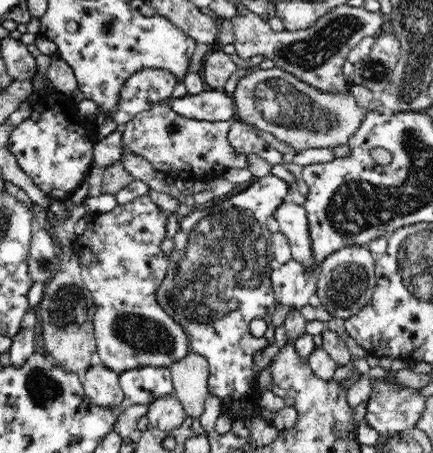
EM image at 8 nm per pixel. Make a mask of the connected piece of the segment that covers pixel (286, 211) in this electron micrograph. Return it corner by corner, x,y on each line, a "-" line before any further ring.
284,200
273,214
278,221
280,232
287,238
294,261
311,269
315,265
312,258
308,215
305,208
293,201

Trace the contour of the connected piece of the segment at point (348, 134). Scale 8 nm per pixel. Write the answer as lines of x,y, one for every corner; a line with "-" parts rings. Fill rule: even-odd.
277,67
255,70
242,78
232,97
237,120
270,132
280,142
293,147
294,154
309,148
333,150
338,145
348,145
368,112
356,105
352,94
320,92

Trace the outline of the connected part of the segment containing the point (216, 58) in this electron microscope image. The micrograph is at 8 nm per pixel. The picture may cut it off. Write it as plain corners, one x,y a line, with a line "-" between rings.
209,51
208,58
202,63
202,79
207,90
223,90
228,79
237,71
237,66
228,54
220,51

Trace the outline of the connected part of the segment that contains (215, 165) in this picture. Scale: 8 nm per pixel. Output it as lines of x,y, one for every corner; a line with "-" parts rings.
168,99
138,113
122,126
123,146
152,163
157,171
181,180
206,180
221,177
229,168
247,168
248,156
238,153
228,141
231,121
203,121
174,112

